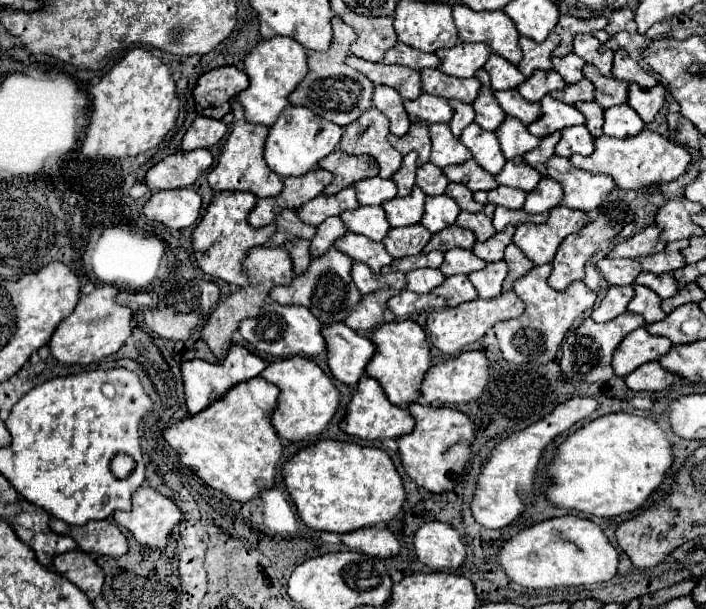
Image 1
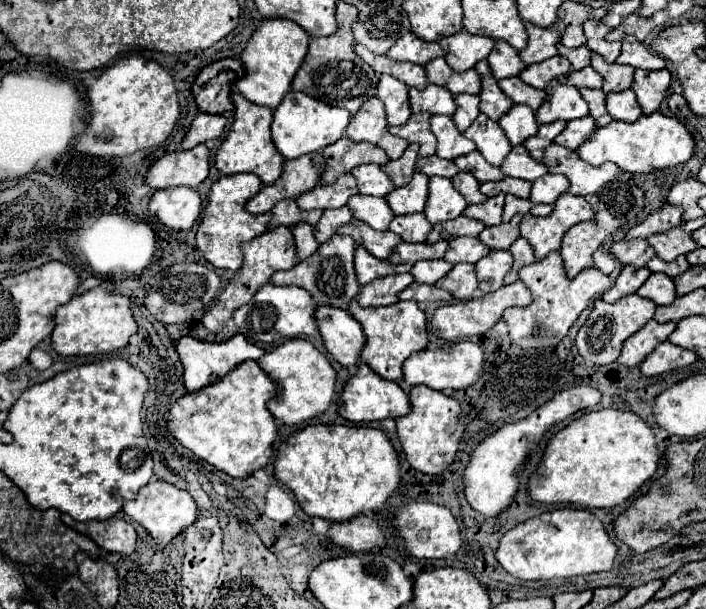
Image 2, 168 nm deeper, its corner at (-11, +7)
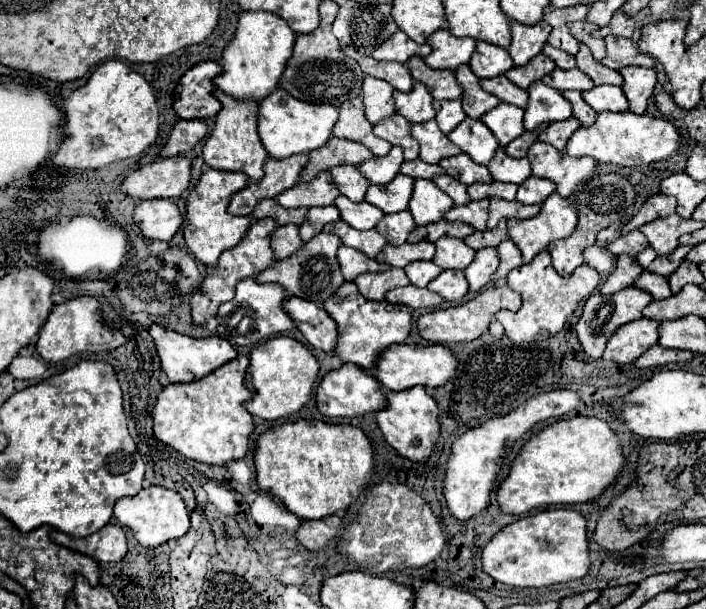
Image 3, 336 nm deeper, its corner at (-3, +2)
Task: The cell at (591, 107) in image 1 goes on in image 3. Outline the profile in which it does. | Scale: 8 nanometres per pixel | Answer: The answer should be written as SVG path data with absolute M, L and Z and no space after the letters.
M563 91L563 95L565 95L565 99L571 103L573 117L577 117L583 127L589 127L589 125L595 121L597 113L583 101L583 95L581 95L579 91Z

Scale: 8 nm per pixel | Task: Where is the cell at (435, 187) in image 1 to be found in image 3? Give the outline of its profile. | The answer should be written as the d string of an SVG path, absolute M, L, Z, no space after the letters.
M415 159L415 161L403 161L401 165L401 173L403 175L409 175L413 179L417 177L423 177L423 179L433 179L435 175L441 175L445 173L439 165L431 165L431 163L425 163L421 159Z

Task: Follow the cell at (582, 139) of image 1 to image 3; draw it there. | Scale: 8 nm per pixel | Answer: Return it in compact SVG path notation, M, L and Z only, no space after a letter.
M575 117L563 119L563 121L559 121L559 123L551 123L551 125L547 127L547 131L543 131L543 135L539 135L539 139L545 141L545 143L549 143L549 145L553 145L553 147L557 147L559 151L563 151L567 139L569 139L579 127L581 127L581 123L579 123Z

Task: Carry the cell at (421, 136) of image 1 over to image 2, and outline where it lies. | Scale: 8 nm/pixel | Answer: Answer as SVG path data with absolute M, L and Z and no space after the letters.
M427 112L413 114L407 124L389 126L389 132L407 142L417 142L421 146L419 156L433 156L437 150L437 138L433 136L433 132L429 128L429 118L431 118L431 114L427 114Z

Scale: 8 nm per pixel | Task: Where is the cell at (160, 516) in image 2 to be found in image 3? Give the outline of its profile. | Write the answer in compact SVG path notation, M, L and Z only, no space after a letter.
M145 487L133 497L123 497L115 503L115 519L129 527L143 547L159 547L169 539L177 539L189 531L189 511L183 497L165 487Z

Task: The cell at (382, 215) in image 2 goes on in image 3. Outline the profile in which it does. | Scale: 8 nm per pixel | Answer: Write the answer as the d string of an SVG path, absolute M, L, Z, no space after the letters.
M341 195L335 201L335 207L339 209L341 219L347 221L353 229L373 229L377 225L377 221L383 217L383 211L379 211L375 205L371 205L367 201L353 203L345 195Z

